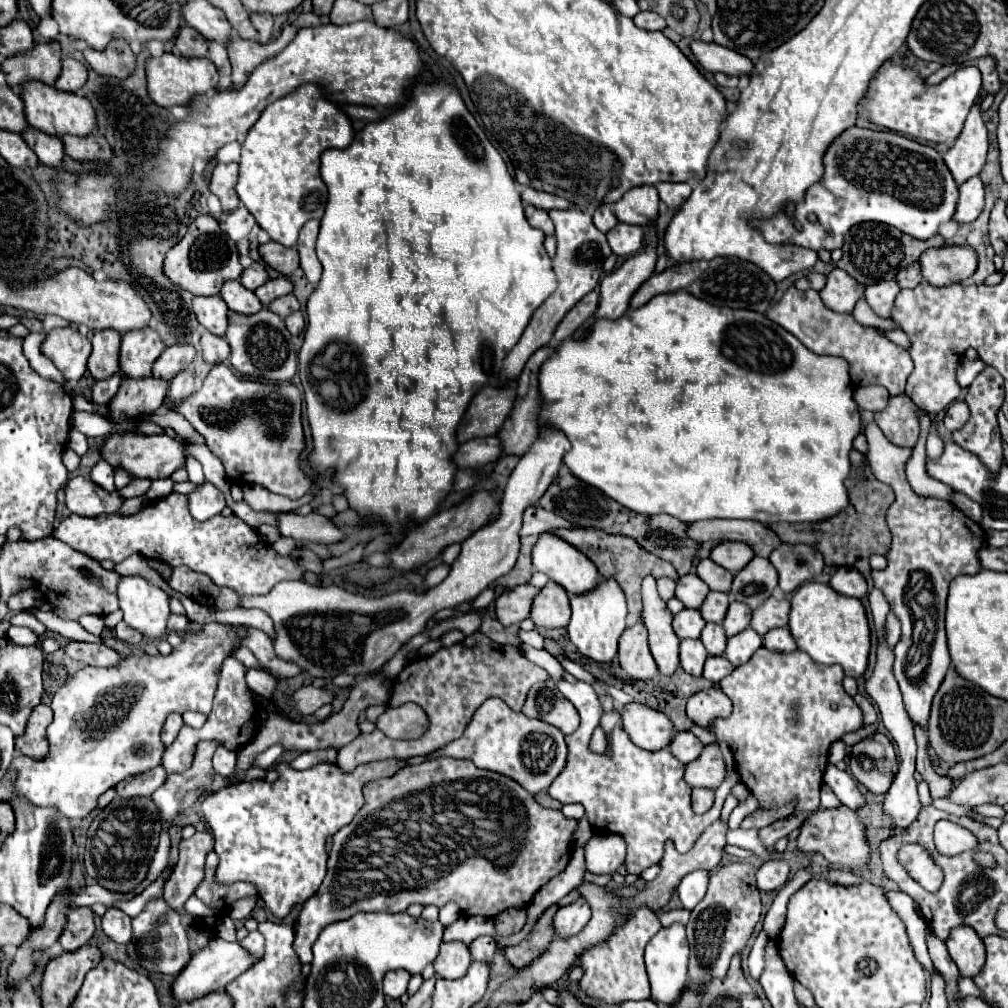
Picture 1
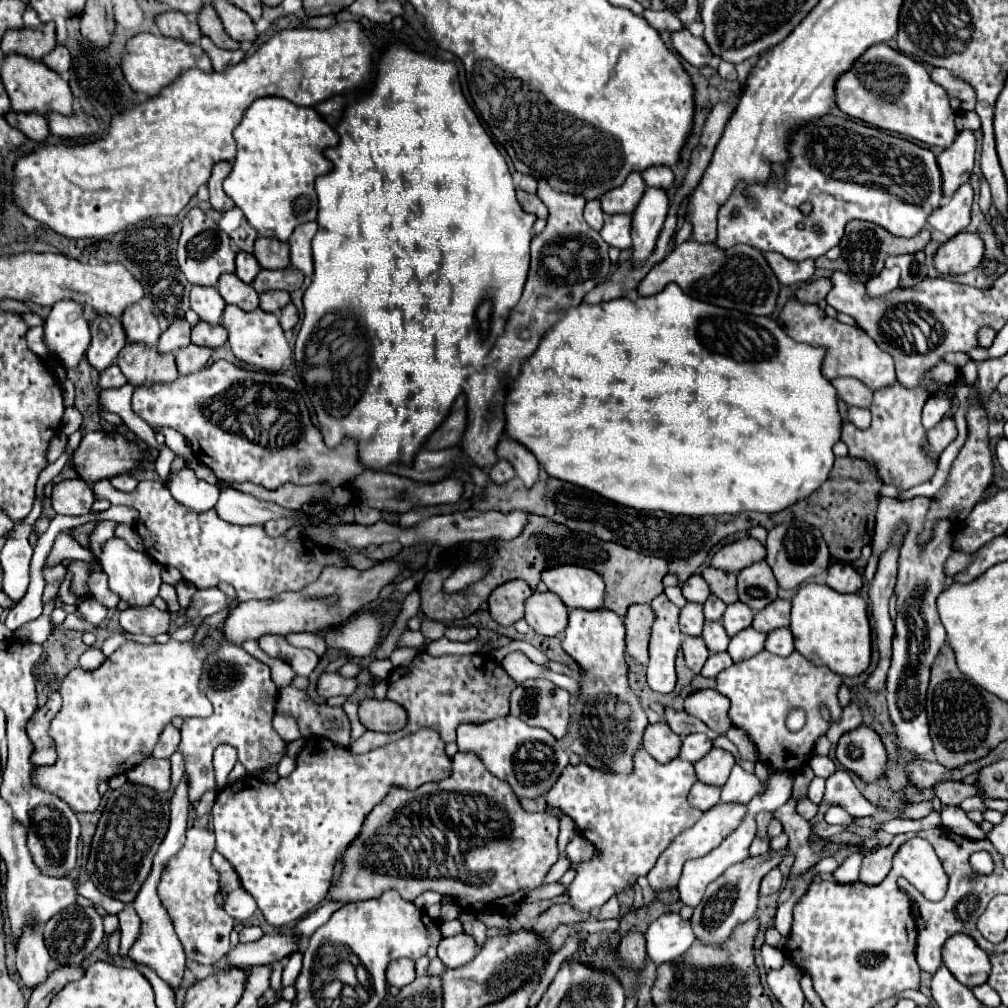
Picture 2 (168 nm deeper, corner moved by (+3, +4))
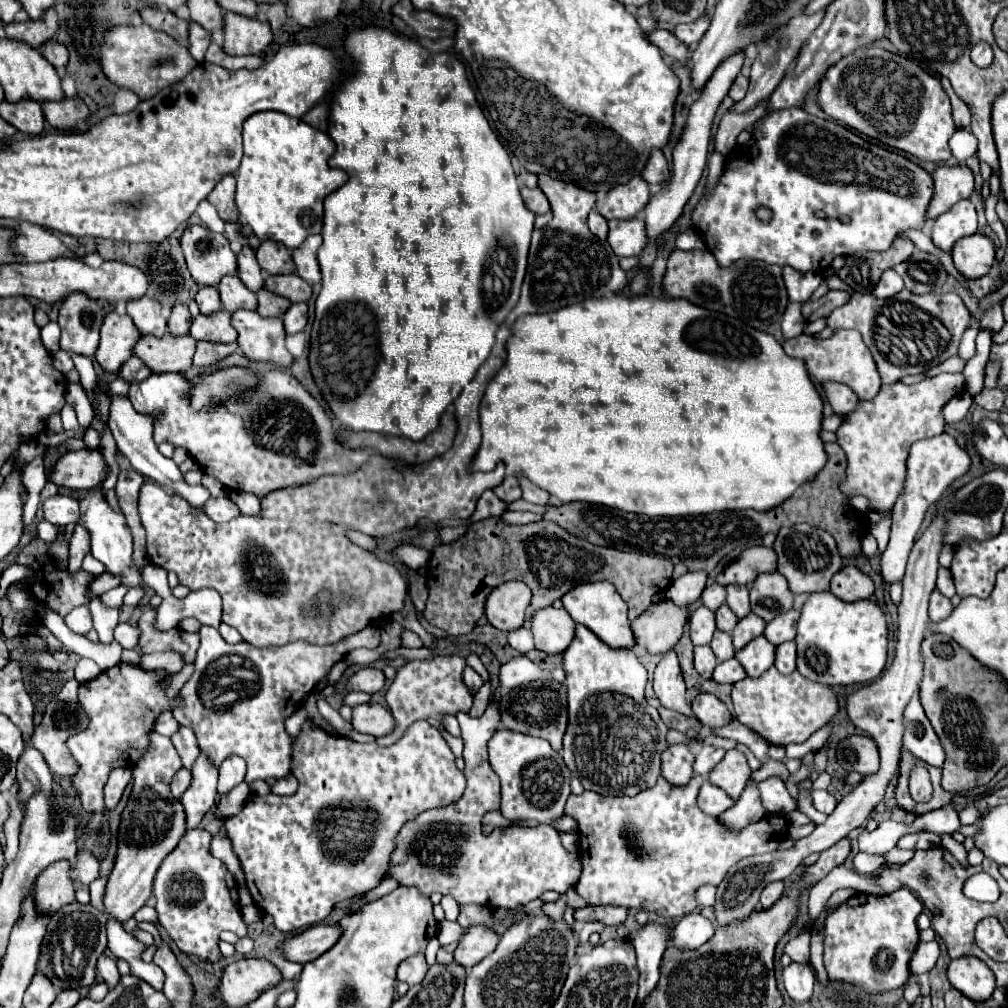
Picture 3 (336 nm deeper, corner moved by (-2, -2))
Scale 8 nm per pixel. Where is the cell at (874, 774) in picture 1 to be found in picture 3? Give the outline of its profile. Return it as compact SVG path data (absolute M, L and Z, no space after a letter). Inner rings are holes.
M848 736L838 742L836 760L846 772L860 772L862 776L876 772L878 748L870 736Z

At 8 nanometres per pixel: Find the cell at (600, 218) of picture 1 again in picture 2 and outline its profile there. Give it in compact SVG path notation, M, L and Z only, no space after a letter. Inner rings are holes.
M599 200L587 202L587 206L585 206L585 220L587 220L587 224L589 224L591 228L595 228L595 230L601 230L601 228L603 228L605 214L603 214L603 210L601 210Z

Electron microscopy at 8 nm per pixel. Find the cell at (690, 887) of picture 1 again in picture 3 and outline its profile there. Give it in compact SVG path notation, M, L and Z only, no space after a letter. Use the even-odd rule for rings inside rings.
M700 888L700 892L696 892L696 896L698 896L698 904L700 906L714 906L716 888Z

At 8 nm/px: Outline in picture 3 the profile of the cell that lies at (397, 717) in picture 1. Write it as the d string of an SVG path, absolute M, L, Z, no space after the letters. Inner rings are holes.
M376 702L358 704L352 708L352 726L362 734L372 734L378 738L394 728L394 716L388 708Z

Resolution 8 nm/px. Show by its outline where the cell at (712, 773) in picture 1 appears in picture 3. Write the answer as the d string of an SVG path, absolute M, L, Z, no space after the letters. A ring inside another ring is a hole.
M728 750L722 762L708 774L708 782L720 786L732 800L738 800L746 788L746 782L750 780L750 774L752 770L746 762L746 756L738 750Z

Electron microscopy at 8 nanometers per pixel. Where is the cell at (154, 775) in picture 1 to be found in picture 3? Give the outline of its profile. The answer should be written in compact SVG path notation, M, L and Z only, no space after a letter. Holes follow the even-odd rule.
M180 768L180 772L176 772L176 776L172 780L174 798L180 798L188 790L190 784L192 784L192 772L188 768Z

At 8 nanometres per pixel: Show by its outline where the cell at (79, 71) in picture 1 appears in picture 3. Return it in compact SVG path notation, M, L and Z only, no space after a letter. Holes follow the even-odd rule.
M48 40L48 42L44 42L44 44L40 46L40 52L42 52L42 56L44 56L52 66L56 66L56 68L66 66L66 62L68 62L68 50L66 50L66 46L60 44L58 40Z

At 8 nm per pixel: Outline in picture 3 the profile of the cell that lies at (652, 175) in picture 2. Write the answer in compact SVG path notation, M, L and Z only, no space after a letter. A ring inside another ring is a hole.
M652 150L648 162L642 170L642 178L652 186L660 186L662 182L668 180L668 176L670 176L670 170L668 170L668 164L666 164L662 150Z

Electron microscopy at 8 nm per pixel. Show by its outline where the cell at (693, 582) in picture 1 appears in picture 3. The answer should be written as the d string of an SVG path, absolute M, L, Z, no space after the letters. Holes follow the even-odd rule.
M710 584L702 592L702 604L710 610L718 610L726 602L726 588L720 584Z

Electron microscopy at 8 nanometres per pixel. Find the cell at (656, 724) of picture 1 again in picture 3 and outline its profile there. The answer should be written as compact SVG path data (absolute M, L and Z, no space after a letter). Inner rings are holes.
M674 744L662 756L662 776L672 786L684 786L694 776L692 764L694 764L694 754L688 750L688 746Z

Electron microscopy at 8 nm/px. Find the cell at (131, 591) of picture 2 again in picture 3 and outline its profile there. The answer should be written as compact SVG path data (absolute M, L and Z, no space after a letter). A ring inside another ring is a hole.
M102 488L88 490L84 498L80 500L80 526L84 526L90 534L90 546L92 546L92 556L100 560L110 574L122 576L122 584L128 584L130 588L142 586L142 574L140 570L132 568L132 534L128 530L126 518L122 512L116 512L110 508L106 502L106 496Z

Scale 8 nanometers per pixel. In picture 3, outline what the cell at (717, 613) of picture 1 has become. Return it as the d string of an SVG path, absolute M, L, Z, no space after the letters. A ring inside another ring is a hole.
M722 604L722 606L716 610L716 624L718 624L718 630L722 630L722 632L732 632L734 626L736 626L736 622L738 622L736 614L734 614L726 604Z

